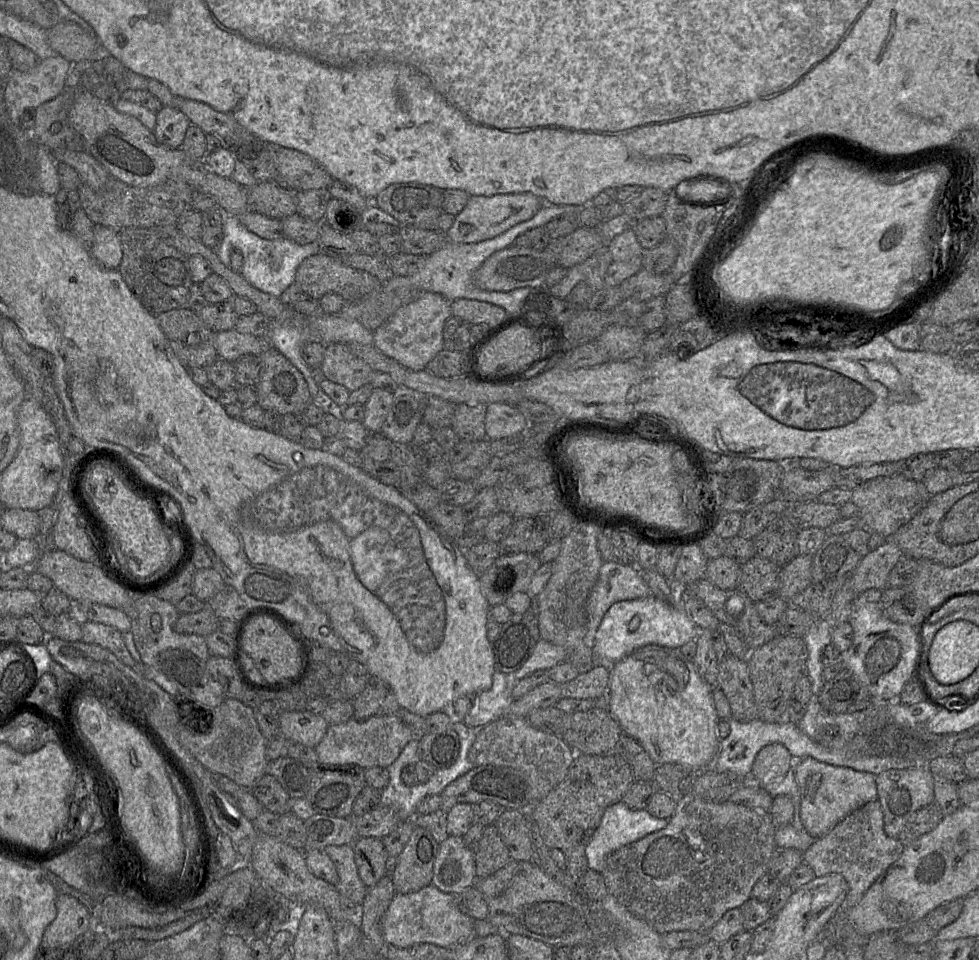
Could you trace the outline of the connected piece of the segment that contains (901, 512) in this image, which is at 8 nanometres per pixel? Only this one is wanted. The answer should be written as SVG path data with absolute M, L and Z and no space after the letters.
M900 474L878 477L852 489L851 501L860 509L862 527L871 533L886 537L909 522L928 502L931 495L923 482L908 479Z

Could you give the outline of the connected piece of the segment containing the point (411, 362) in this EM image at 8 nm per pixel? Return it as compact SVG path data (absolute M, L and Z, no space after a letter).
M423 293L414 301L397 308L373 331L373 345L408 369L425 370L428 363L444 349L443 328L450 316L451 301L438 293Z

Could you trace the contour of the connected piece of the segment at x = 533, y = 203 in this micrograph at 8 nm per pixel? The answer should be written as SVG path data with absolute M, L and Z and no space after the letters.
M529 192L470 196L463 210L455 215L452 226L445 233L448 242L475 243L493 238L518 223L532 218L542 207L542 200Z

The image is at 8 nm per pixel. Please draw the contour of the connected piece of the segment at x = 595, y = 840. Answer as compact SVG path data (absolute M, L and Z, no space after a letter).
M623 801L608 807L585 849L588 868L601 873L605 867L606 858L611 852L664 829L668 822L669 819L652 816L647 809L631 809Z

